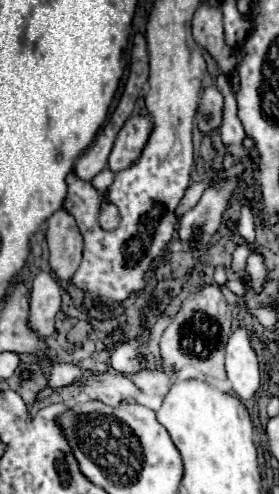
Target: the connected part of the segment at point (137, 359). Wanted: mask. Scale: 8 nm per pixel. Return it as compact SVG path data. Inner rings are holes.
M138 340L124 342L110 356L110 368L120 374L130 374L130 376L142 372L142 362L144 362L142 344Z

